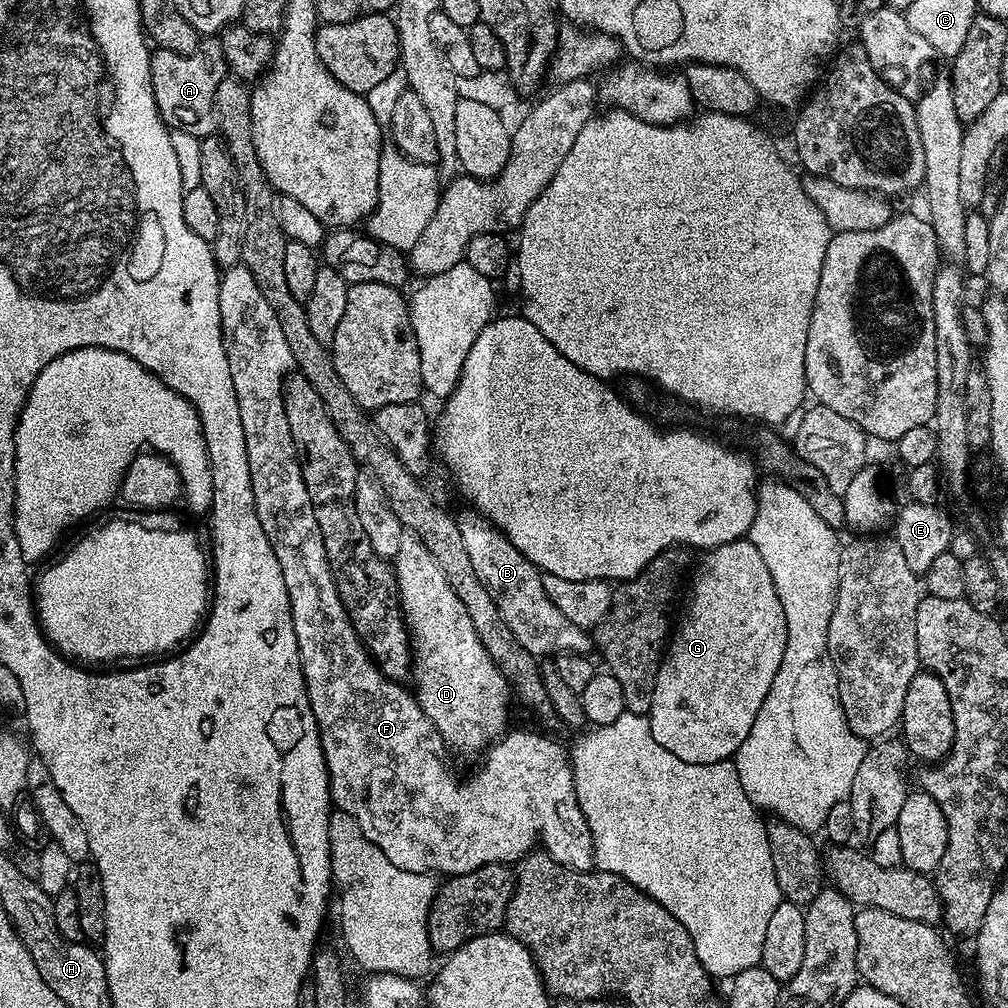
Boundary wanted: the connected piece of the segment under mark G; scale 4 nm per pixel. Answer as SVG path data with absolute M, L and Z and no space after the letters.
M745 538L743 540L735 540L734 542L726 542L722 546L705 551L704 556L700 560L700 565L696 568L696 577L692 580L692 597L688 600L688 609L684 612L684 617L679 617L678 623L675 625L674 631L670 636L670 643L665 651L664 660L660 663L658 670L658 682L654 682L654 702L652 709L648 712L647 718L650 722L650 730L654 734L654 742L658 742L658 746L662 746L666 750L670 750L670 754L682 758L682 762L690 762L691 764L709 764L710 762L722 762L723 760L732 760L736 755L736 751L742 746L742 742L746 742L746 734L750 734L750 726L754 726L754 718L758 718L758 710L762 710L762 702L766 702L766 694L770 694L770 685L774 683L774 674L778 674L778 666L782 666L782 654L786 654L786 614L782 610L782 602L778 598L778 590L774 590L774 578L770 578L770 570L766 570L766 562L762 562L762 554L758 554L758 546L754 546L751 540Z

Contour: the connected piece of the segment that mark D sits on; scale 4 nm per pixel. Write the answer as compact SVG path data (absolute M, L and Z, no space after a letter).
M406 530L402 534L394 567L396 585L400 591L400 609L412 641L410 680L416 683L416 700L425 718L439 730L440 739L449 749L483 753L509 731L508 703L513 703L514 696L508 687L508 679L498 670L490 654L486 654L486 646L482 646L478 630L474 630L474 622L470 622L470 614L466 614L466 606L462 606L450 582L446 582L446 574L442 574L438 562L434 562L434 554L430 554L424 543L410 531Z

